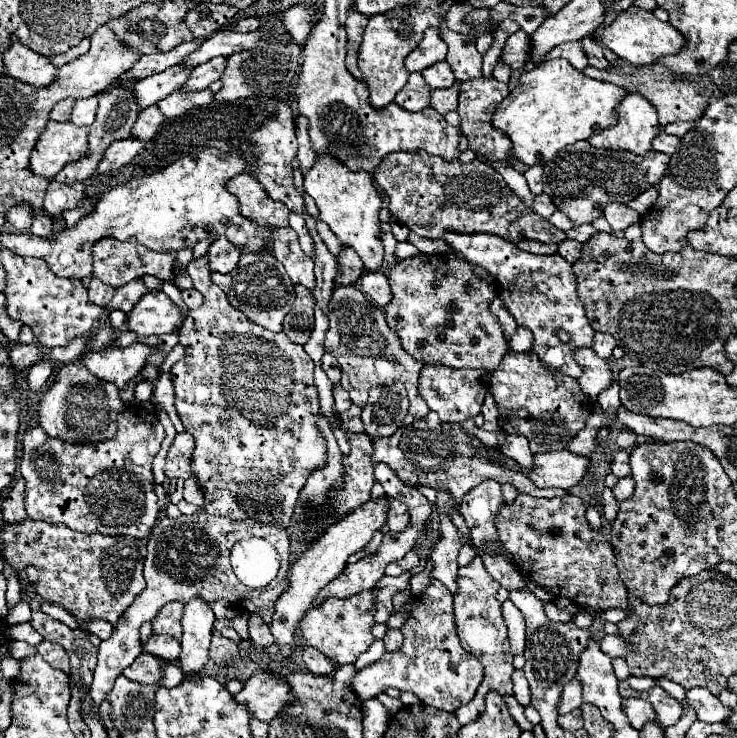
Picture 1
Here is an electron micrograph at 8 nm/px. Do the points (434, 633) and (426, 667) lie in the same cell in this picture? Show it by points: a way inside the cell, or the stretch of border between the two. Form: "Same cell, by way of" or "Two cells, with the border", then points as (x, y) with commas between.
Same cell, by way of (425, 650)

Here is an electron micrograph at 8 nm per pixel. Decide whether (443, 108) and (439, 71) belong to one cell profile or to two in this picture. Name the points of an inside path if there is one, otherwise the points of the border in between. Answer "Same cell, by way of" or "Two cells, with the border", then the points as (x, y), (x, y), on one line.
Two cells, with the border (431, 90), (448, 89), (449, 87), (452, 87), (455, 84), (456, 80)

